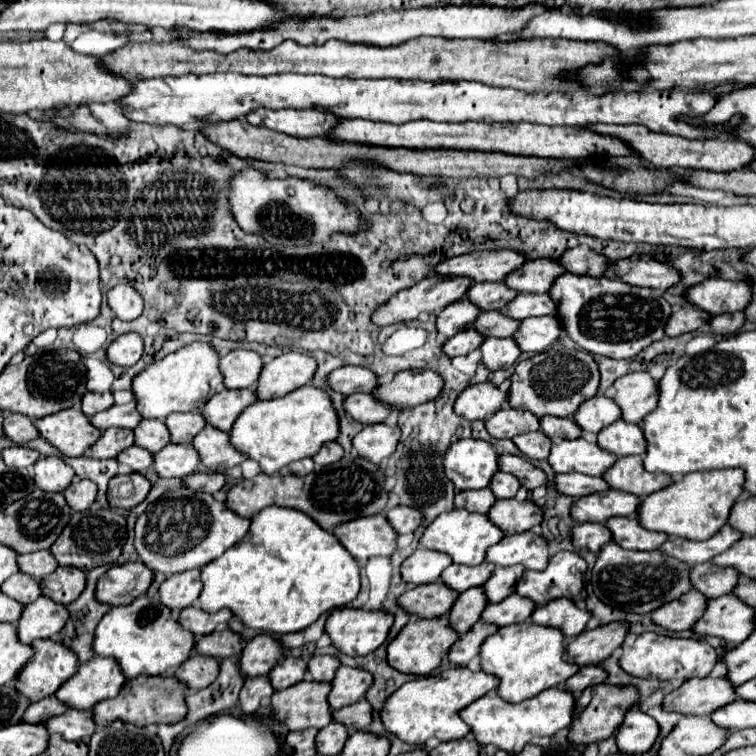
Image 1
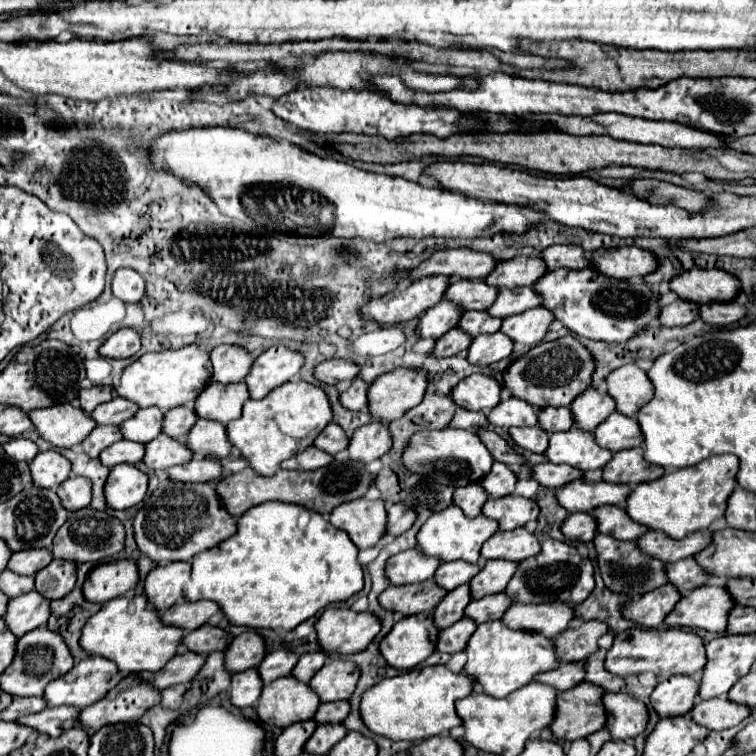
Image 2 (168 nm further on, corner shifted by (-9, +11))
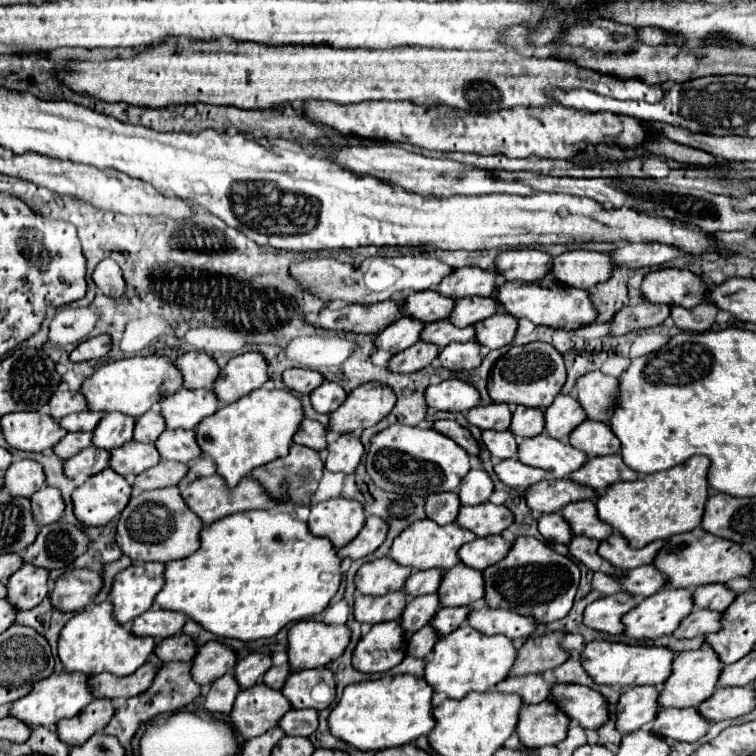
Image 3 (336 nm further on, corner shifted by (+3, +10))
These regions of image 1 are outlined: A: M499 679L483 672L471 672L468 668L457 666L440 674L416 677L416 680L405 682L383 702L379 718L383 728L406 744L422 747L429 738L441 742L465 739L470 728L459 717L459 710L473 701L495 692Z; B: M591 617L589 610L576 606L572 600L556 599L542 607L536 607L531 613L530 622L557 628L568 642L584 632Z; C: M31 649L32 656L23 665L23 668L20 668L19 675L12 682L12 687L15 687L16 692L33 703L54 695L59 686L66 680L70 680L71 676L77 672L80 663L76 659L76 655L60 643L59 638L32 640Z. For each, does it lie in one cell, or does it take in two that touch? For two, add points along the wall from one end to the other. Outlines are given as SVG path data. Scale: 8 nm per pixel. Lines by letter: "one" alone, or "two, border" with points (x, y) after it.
A: one
B: one
C: one

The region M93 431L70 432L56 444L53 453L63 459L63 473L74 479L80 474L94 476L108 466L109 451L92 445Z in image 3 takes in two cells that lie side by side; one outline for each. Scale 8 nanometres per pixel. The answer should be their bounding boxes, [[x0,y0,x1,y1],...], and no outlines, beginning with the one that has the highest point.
[[53,431,93,459],[63,445,109,479]]

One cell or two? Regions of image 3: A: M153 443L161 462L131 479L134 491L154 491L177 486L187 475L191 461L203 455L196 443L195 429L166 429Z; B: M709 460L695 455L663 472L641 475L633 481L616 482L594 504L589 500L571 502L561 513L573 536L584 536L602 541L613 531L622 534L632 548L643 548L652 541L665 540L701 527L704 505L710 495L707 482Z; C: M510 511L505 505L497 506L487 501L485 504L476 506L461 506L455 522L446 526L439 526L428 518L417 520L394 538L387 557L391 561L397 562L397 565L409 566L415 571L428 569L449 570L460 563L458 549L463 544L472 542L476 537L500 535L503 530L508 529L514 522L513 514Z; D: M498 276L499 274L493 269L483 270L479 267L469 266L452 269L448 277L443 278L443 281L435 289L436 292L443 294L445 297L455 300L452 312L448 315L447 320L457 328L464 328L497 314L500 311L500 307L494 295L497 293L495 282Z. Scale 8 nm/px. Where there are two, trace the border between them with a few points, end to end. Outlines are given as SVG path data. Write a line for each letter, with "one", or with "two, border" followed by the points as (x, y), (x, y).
A: two, border (161, 460), (173, 460), (189, 464)
B: two, border (595, 504), (596, 516), (613, 530)
C: two, border (455, 522), (461, 527), (469, 529), (477, 536)
D: two, border (493, 296), (466, 296), (455, 300)

